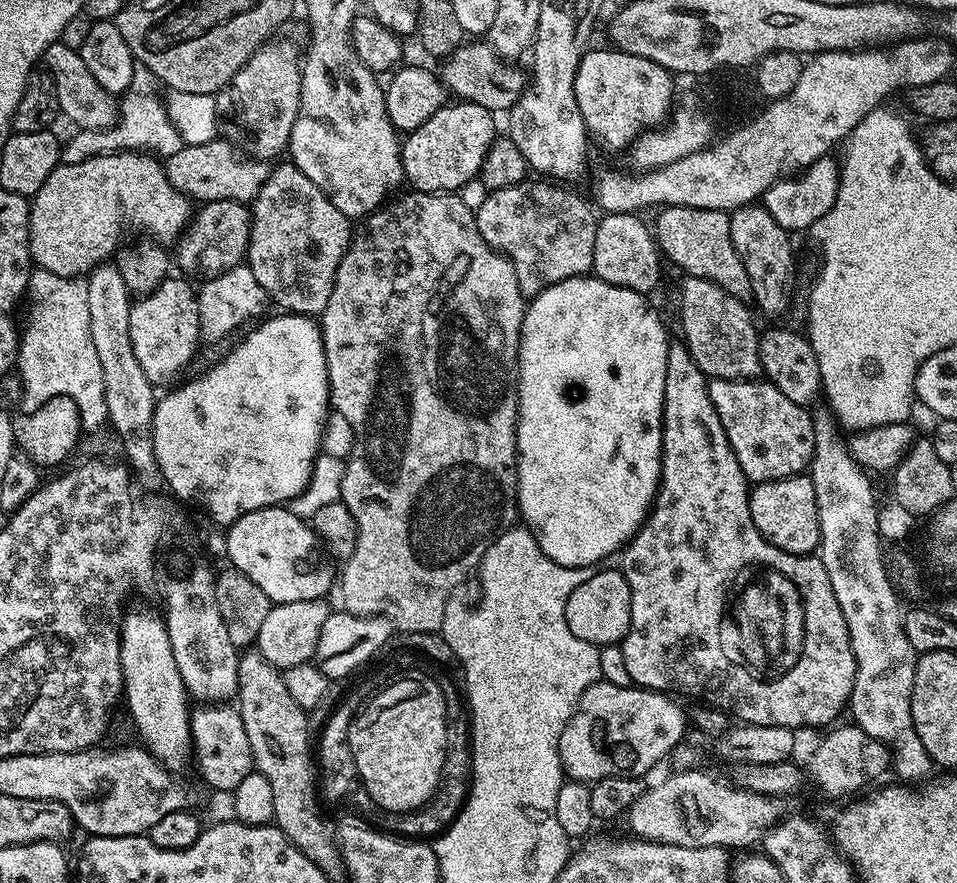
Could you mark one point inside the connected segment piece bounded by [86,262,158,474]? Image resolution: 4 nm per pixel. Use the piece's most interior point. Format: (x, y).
(130, 403)

